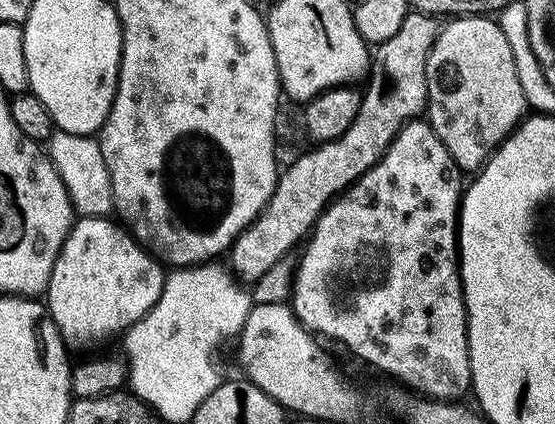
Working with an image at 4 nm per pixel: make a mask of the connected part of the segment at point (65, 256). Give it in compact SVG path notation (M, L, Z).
M81 216L74 219L51 270L47 307L49 317L55 322L66 345L89 348L92 344L101 344L111 339L116 332L124 333L150 312L165 289L166 273L161 272L162 265L120 223L112 224L111 221L103 216Z

